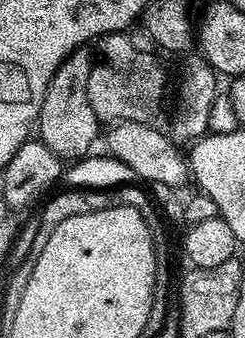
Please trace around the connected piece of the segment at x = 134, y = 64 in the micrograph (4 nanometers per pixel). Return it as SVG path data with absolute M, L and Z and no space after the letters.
M106 33L99 38L100 61L93 64L89 75L90 107L101 122L153 120L164 97L164 69L148 53L143 53L124 33Z

